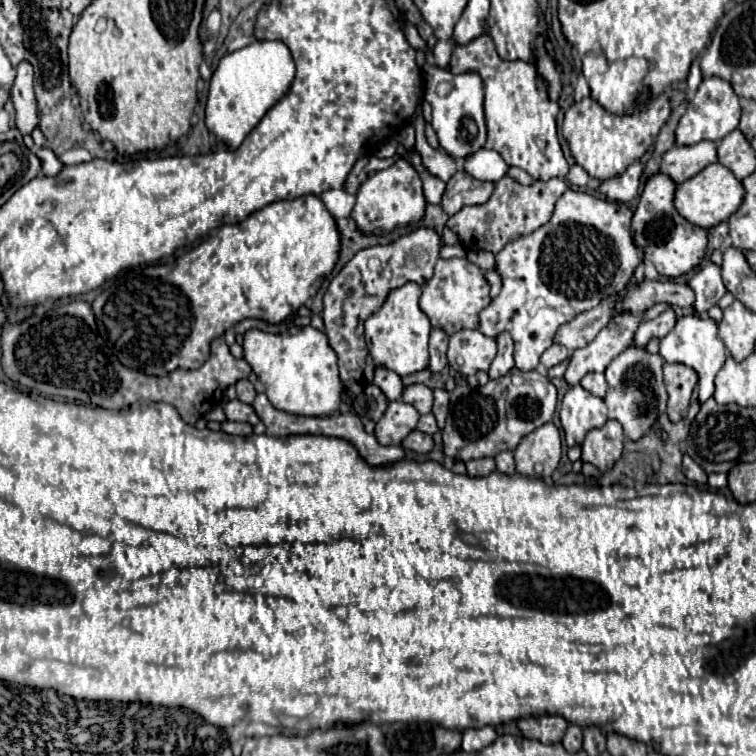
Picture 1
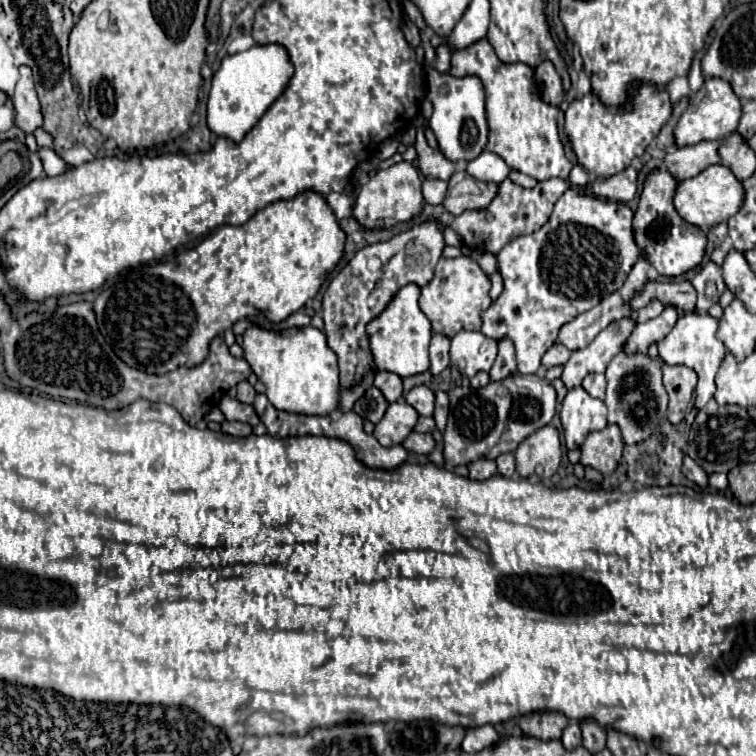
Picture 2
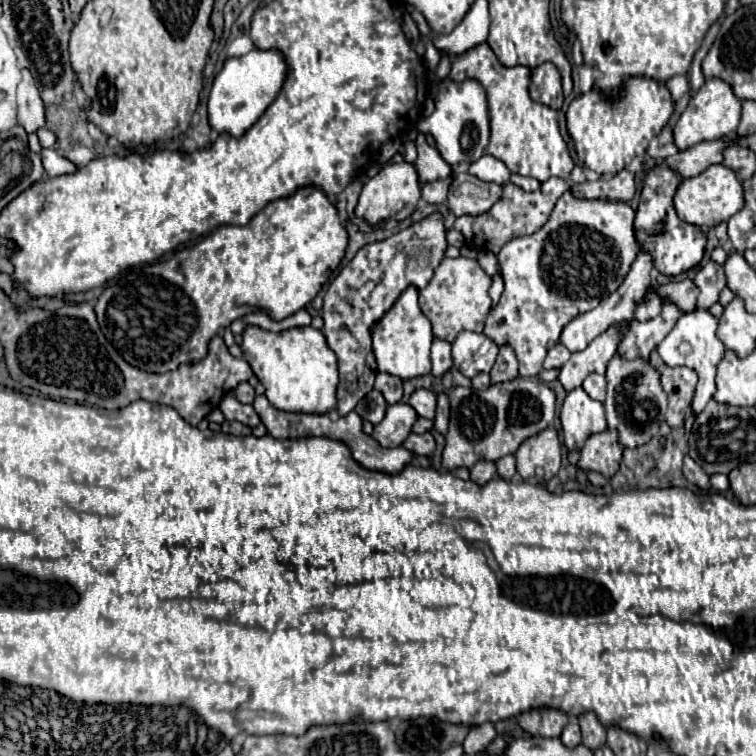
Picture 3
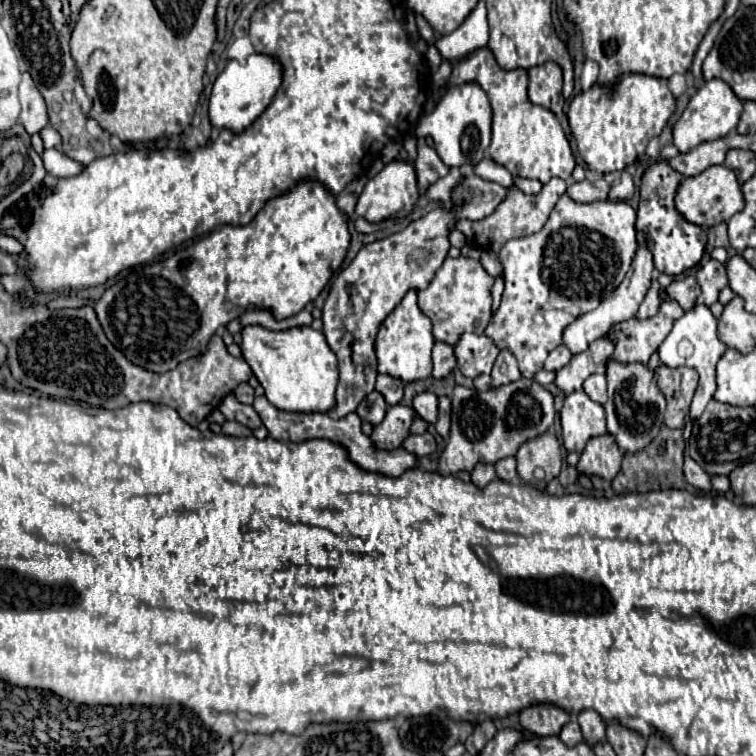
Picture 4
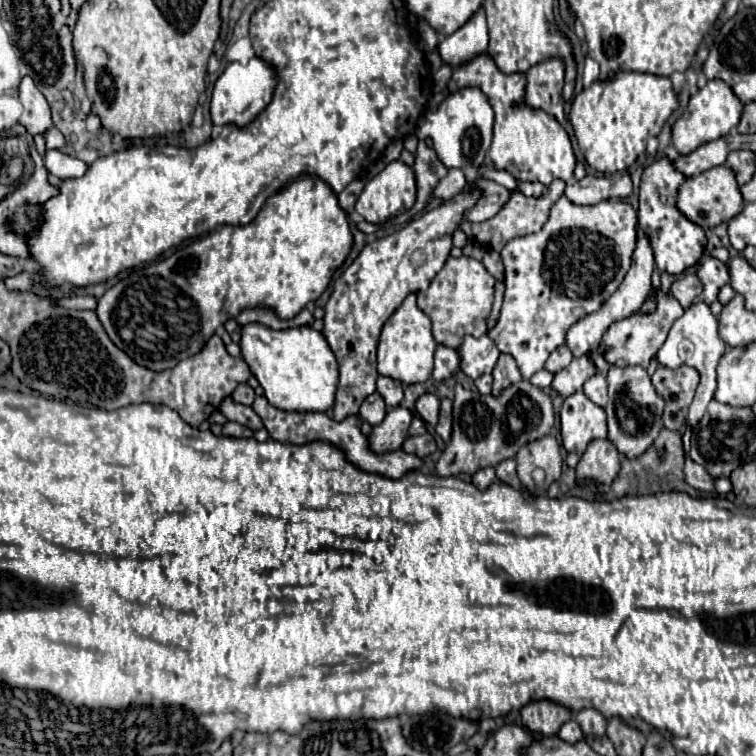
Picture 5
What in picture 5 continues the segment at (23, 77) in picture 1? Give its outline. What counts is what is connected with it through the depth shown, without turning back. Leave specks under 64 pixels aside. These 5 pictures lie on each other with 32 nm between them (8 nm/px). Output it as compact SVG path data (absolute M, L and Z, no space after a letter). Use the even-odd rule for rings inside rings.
M24 76L20 82L20 102L24 106L20 122L32 136L44 134L48 128L52 128L50 106L30 76Z

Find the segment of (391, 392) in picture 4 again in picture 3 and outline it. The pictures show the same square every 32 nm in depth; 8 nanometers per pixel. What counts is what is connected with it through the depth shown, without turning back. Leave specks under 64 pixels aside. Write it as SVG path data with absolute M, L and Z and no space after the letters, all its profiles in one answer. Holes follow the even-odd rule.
M380 372L380 374L376 376L374 388L384 394L384 398L386 398L388 404L396 404L396 402L402 400L402 380L400 380L398 376Z

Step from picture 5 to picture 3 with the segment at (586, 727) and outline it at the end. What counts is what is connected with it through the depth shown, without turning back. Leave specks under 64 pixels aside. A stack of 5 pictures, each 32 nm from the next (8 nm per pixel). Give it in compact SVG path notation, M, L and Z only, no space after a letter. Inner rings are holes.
M582 714L578 718L578 724L582 728L582 744L586 748L596 750L606 744L606 728L598 722L594 714Z

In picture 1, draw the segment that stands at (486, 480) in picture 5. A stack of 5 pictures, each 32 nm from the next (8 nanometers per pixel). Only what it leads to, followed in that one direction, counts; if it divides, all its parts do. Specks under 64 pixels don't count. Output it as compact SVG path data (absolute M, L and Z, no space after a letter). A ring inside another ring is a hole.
M480 458L480 460L468 460L466 462L468 476L488 476L490 472L496 470L494 458Z

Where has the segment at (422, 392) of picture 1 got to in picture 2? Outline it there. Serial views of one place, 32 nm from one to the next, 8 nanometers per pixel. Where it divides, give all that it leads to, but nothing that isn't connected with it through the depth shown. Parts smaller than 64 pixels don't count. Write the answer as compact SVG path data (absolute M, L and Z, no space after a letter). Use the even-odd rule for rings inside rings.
M414 386L406 396L404 400L416 408L416 412L420 416L432 416L434 412L434 392L426 386Z

